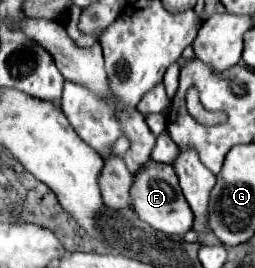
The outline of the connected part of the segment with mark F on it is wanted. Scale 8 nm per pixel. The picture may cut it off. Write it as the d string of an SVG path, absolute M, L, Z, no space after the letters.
M154 160L146 162L146 166L142 166L138 174L134 174L134 182L130 188L130 204L140 216L140 220L148 222L152 228L160 232L184 236L188 230L192 230L194 214L186 204L182 190L178 188L178 178L174 176L174 170L170 164L162 164Z

